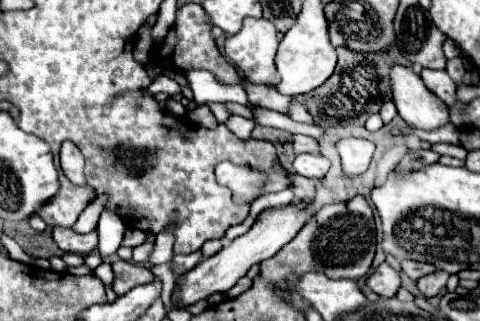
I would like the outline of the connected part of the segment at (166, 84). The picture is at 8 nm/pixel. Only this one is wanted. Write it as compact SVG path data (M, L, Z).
M159 75L157 81L153 81L153 83L149 85L149 93L159 93L159 91L169 93L169 95L175 95L175 93L181 91L181 87L179 87L179 83L175 83L171 77Z

